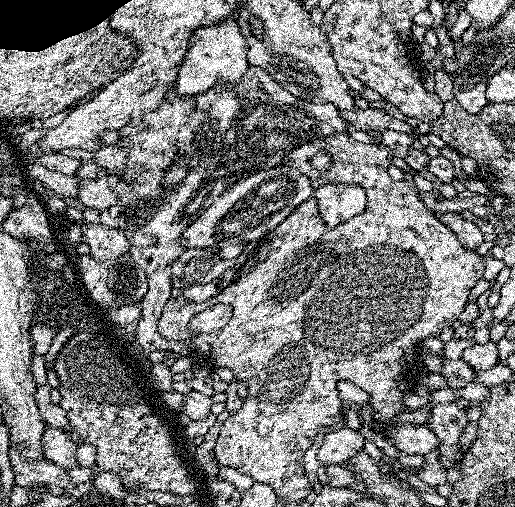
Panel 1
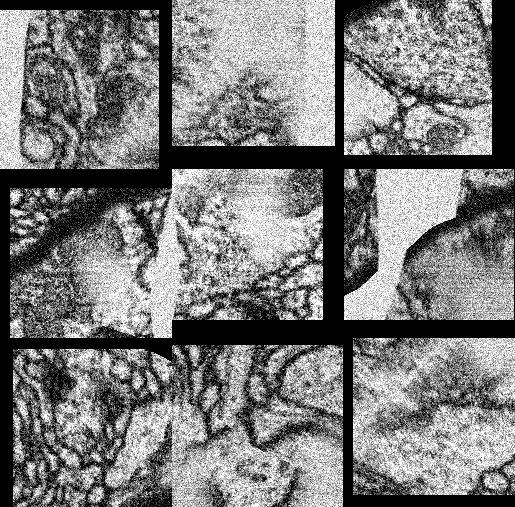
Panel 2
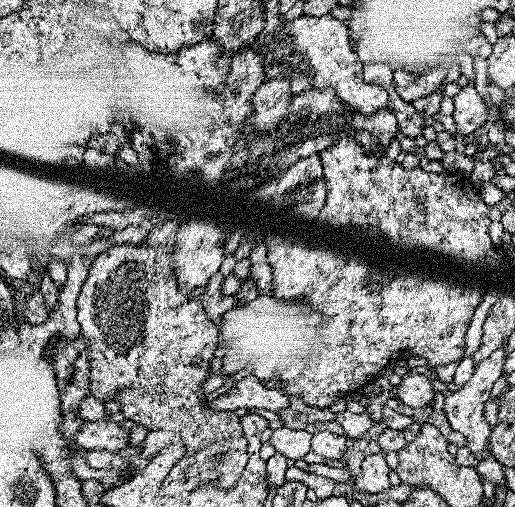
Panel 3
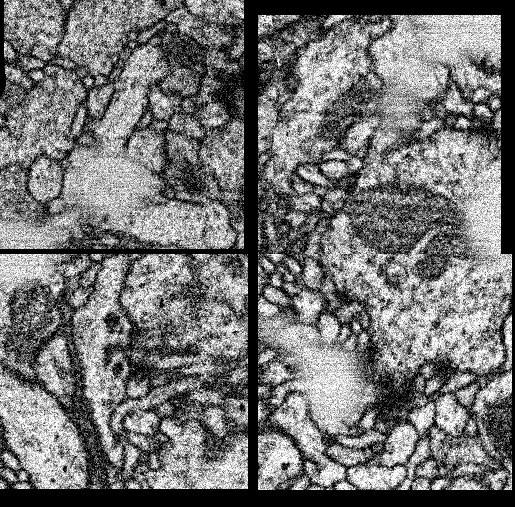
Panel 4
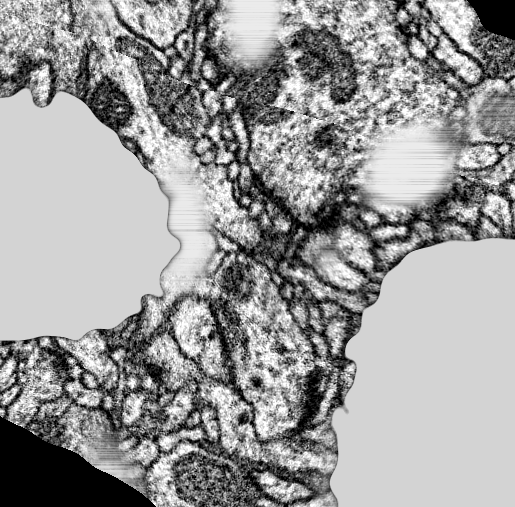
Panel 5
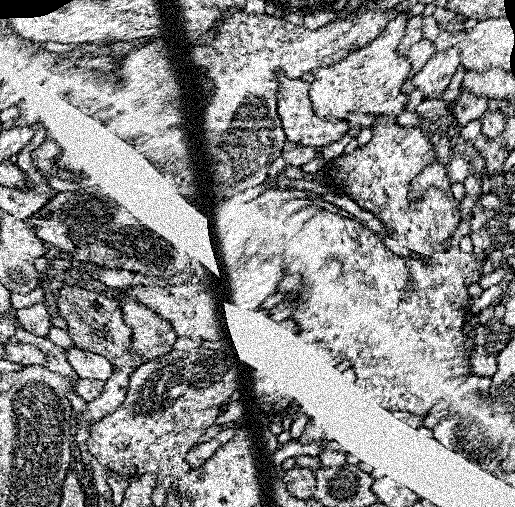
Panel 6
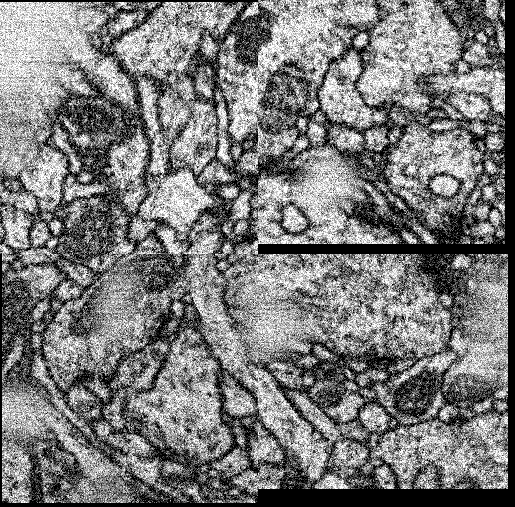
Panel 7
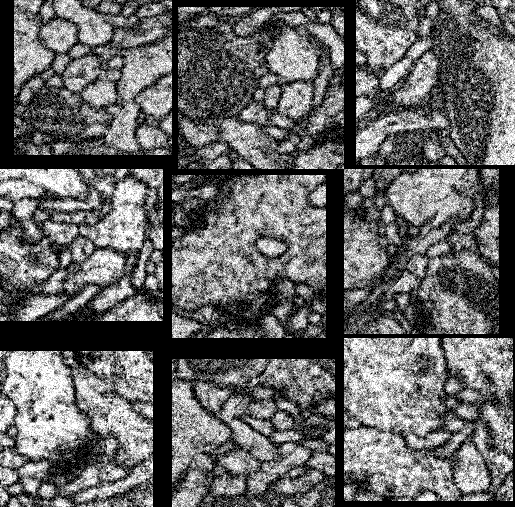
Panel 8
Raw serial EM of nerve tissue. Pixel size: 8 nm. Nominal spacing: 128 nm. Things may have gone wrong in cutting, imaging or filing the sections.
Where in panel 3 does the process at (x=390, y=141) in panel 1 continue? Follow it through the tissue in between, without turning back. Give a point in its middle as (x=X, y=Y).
(x=430, y=106)

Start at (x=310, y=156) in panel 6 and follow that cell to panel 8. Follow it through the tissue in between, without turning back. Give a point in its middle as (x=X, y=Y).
(x=104, y=268)

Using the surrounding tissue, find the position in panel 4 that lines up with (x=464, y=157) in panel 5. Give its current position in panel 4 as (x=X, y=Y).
(x=447, y=403)

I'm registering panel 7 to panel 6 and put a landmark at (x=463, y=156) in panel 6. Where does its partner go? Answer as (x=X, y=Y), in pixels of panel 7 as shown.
(x=493, y=168)

